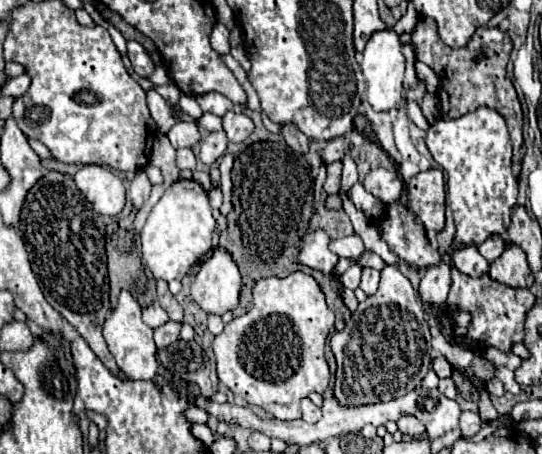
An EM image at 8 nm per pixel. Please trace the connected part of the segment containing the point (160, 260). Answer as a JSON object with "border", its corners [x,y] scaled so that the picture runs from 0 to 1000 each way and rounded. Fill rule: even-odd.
{"border":[[[323,399],[282,452],[260,504],[264,570],[286,615],[338,615],[349,593],[386,557],[397,500],[382,421],[363,399]]]}

